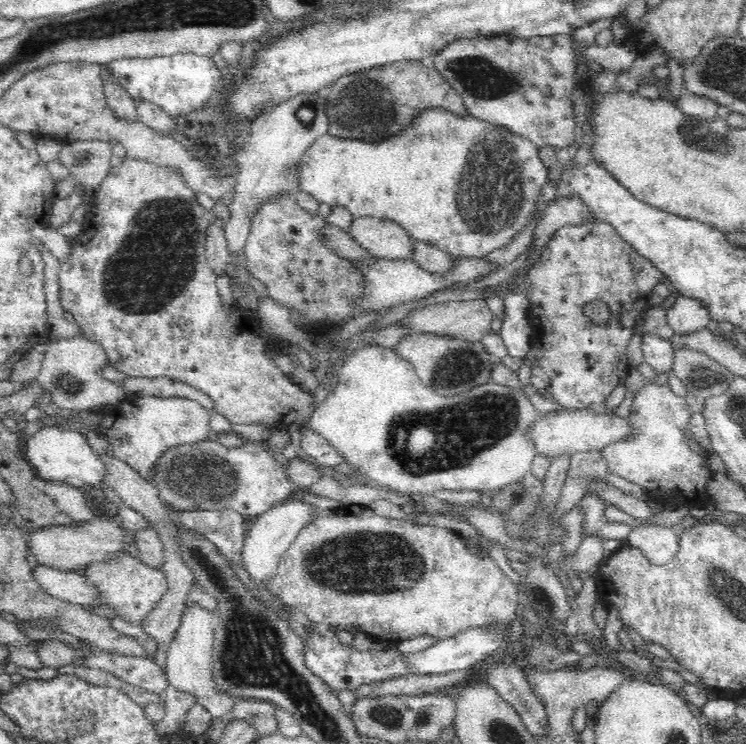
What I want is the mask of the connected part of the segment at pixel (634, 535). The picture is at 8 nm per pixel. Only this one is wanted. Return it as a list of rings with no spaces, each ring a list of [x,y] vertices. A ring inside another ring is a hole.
[[[634,526],[625,543],[639,548],[652,564],[668,564],[679,549],[679,527]]]

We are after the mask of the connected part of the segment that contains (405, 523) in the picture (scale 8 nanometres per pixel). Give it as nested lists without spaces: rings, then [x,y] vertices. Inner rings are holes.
[[[347,506],[334,511],[326,511],[323,516],[317,516],[312,523],[306,525],[299,532],[294,542],[290,544],[290,548],[280,556],[278,568],[276,568],[274,576],[268,580],[267,588],[274,595],[279,596],[284,604],[298,608],[313,623],[323,622],[331,627],[341,627],[342,629],[356,625],[368,636],[376,636],[376,638],[393,640],[394,642],[408,640],[421,634],[431,635],[436,641],[444,640],[456,636],[460,632],[466,632],[468,628],[480,628],[480,626],[493,626],[493,628],[501,626],[504,628],[506,624],[510,624],[520,617],[519,611],[522,608],[518,602],[518,592],[521,587],[516,586],[506,574],[502,573],[500,566],[492,558],[474,555],[474,551],[470,549],[466,539],[460,534],[438,526],[415,524],[411,520],[382,518],[382,516],[377,516],[367,510],[358,511]]]

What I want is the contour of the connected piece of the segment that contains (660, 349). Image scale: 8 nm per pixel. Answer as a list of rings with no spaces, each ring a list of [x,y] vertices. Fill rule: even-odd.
[[[645,333],[641,339],[643,361],[658,374],[671,373],[674,365],[674,348],[669,339]]]

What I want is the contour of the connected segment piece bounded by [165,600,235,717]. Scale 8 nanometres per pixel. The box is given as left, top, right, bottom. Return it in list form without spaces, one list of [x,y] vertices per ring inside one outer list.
[[[188,600],[186,609],[182,614],[180,628],[169,644],[166,652],[165,672],[169,684],[180,692],[196,696],[197,702],[211,712],[213,717],[219,717],[230,712],[234,706],[235,698],[232,695],[222,693],[216,689],[216,681],[212,677],[213,642],[214,642],[214,620],[212,612],[200,605]]]

